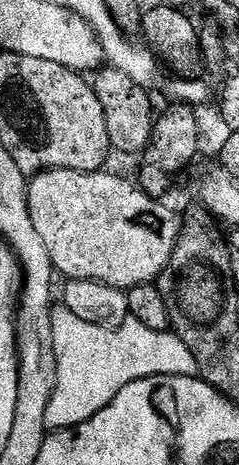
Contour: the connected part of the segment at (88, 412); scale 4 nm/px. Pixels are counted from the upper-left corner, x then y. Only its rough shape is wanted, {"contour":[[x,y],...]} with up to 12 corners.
{"contour":[[52,310],[58,383],[49,431],[130,383],[195,377],[192,349],[134,320],[107,329]]}

